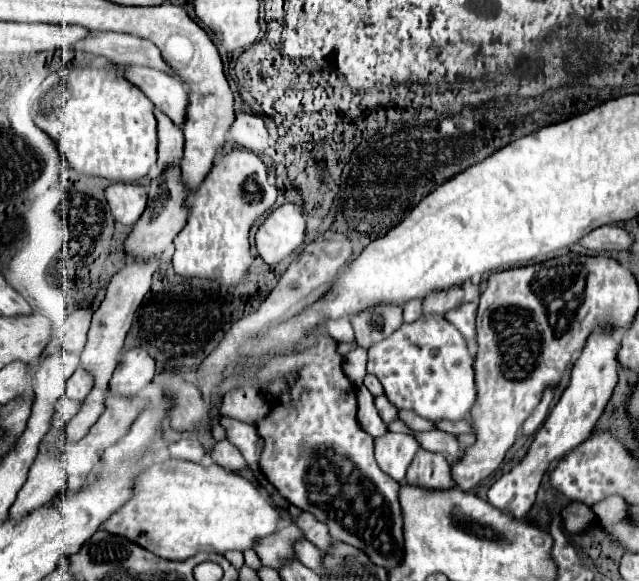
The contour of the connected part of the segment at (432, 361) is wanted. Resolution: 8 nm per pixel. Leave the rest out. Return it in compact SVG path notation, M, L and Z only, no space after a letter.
M420 317L414 323L404 323L398 331L394 331L384 341L376 343L368 351L368 373L376 375L384 387L388 401L398 411L416 411L420 417L430 421L462 421L470 415L470 409L476 403L476 383L474 383L474 367L472 357L466 349L466 341L456 327L452 327L444 317Z

